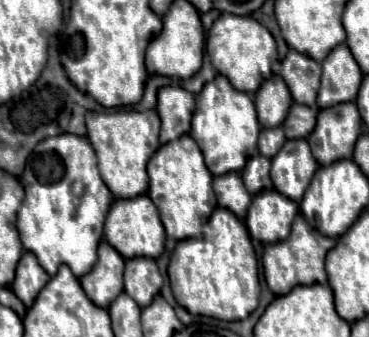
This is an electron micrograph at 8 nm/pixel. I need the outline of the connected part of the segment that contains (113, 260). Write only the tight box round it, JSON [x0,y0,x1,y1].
[81,239,125,309]

